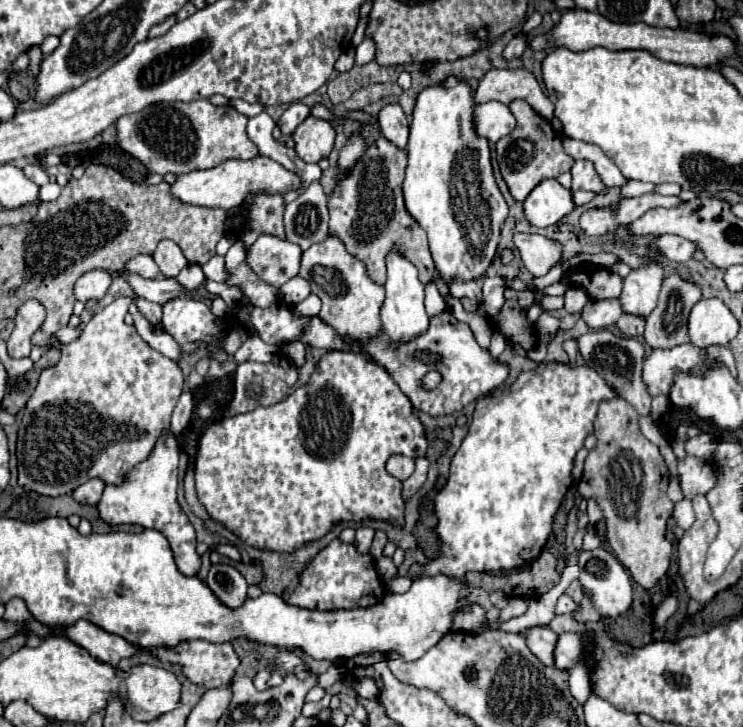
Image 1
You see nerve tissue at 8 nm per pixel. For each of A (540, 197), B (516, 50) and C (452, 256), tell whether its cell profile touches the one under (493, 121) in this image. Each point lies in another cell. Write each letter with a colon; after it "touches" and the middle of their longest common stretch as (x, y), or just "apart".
A: apart
B: apart
C: touches (474, 128)

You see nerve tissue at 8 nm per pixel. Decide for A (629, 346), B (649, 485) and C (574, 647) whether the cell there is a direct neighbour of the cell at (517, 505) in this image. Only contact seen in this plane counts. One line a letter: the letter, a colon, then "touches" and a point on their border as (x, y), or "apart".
A: touches (601, 377)
B: touches (597, 411)
C: apart

